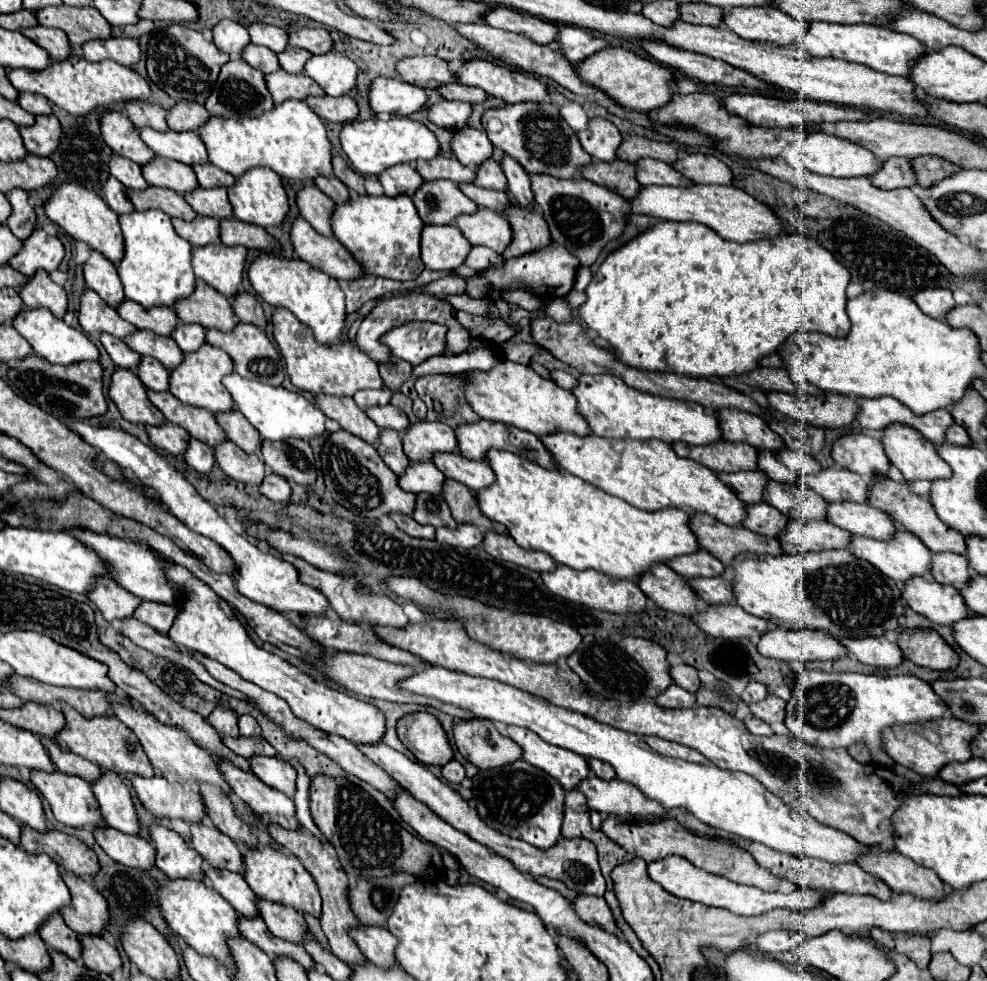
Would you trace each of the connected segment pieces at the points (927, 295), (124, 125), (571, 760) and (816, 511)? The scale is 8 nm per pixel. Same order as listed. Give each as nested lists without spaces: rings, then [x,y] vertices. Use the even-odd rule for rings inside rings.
[[[940,287],[918,291],[912,299],[914,299],[914,303],[918,303],[918,307],[926,315],[930,315],[934,319],[944,319],[944,315],[956,305],[952,299],[952,291],[940,289]]]
[[[106,111],[100,117],[100,133],[108,147],[138,165],[148,163],[154,157],[154,151],[146,147],[146,143],[140,139],[134,123],[118,111]]]
[[[510,725],[506,727],[506,731],[508,737],[512,737],[522,747],[522,759],[552,775],[566,791],[576,789],[580,781],[584,781],[590,775],[590,769],[586,771],[584,757],[572,751],[564,751],[562,747],[544,743],[544,739],[540,739],[534,731],[528,731],[524,727]]]
[[[768,479],[764,501],[788,519],[826,519],[826,501],[800,483],[776,483]]]

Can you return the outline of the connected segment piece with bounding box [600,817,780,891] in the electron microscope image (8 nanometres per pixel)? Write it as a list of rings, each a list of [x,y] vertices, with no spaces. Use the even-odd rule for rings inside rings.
[[[606,817],[602,821],[600,831],[604,831],[604,835],[608,835],[608,839],[612,839],[616,845],[624,847],[630,855],[642,857],[646,863],[664,859],[668,855],[678,855],[712,875],[726,877],[740,885],[754,885],[764,891],[776,891],[776,885],[780,883],[778,877],[768,875],[768,871],[764,867],[756,865],[752,855],[746,853],[744,849],[724,843],[724,839],[714,843],[712,839],[702,839],[698,835],[692,835],[692,833],[684,831],[684,827],[676,819],[662,819],[660,823],[658,821],[656,823],[638,823],[638,821],[622,821],[618,817]]]

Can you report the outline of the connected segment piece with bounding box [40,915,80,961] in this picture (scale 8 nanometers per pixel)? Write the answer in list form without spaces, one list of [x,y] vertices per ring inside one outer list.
[[[54,915],[52,919],[48,919],[48,923],[44,923],[44,927],[40,927],[40,935],[42,935],[46,945],[50,945],[56,951],[66,953],[68,957],[80,961],[78,935],[72,933],[70,927],[66,927],[62,915]]]

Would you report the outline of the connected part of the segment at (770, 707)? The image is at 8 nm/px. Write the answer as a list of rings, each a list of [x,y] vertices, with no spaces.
[[[768,695],[766,699],[754,703],[754,705],[748,705],[750,713],[756,715],[758,719],[774,725],[774,723],[782,723],[784,721],[784,715],[786,715],[786,701],[782,701],[780,697],[776,695]]]

